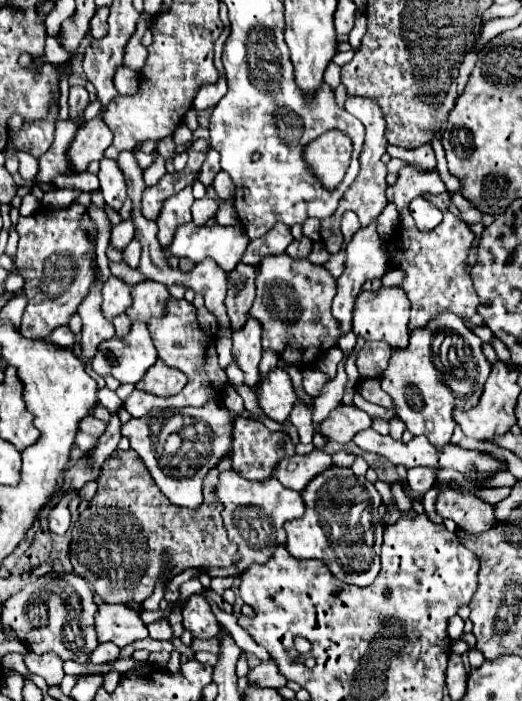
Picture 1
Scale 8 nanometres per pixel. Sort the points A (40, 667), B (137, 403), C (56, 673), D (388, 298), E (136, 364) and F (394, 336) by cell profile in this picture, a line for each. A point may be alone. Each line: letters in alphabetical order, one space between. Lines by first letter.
A C
B
D F
E

